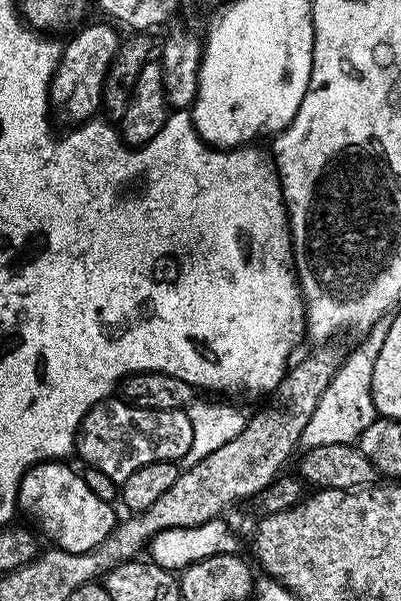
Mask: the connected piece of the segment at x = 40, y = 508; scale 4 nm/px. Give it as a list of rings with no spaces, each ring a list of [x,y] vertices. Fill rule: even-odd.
[[[64,461],[35,463],[24,472],[16,505],[22,515],[40,526],[39,534],[44,534],[52,542],[49,544],[66,553],[86,553],[102,545],[102,541],[106,541],[106,537],[116,530],[117,508],[99,499],[86,485],[83,474],[68,465]]]

